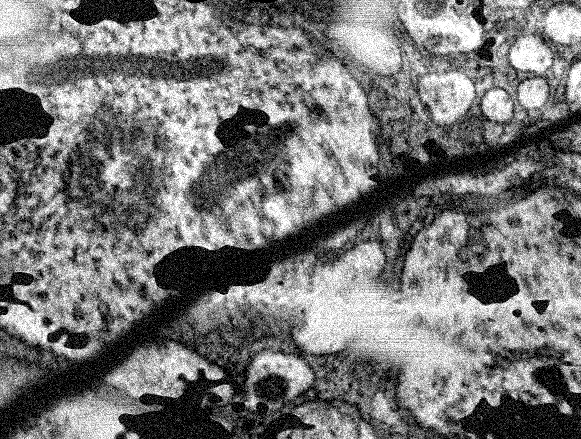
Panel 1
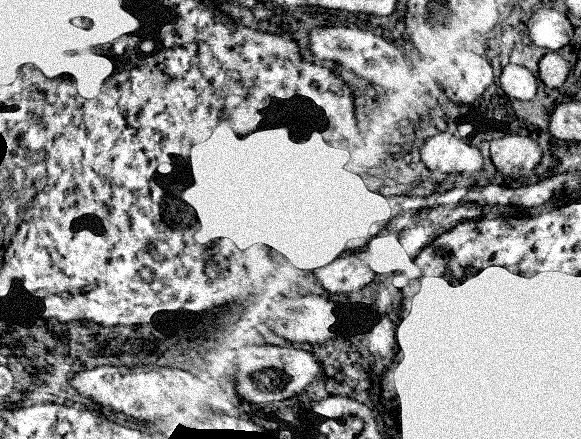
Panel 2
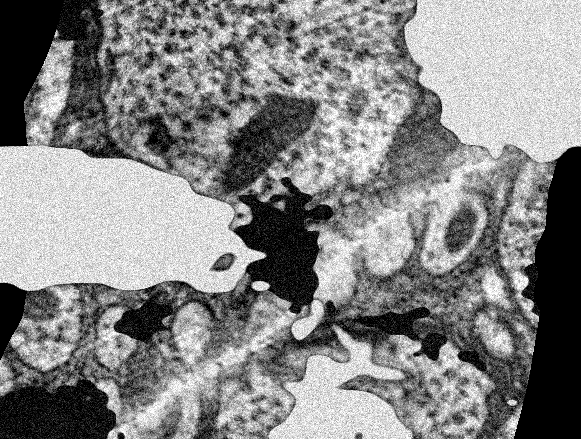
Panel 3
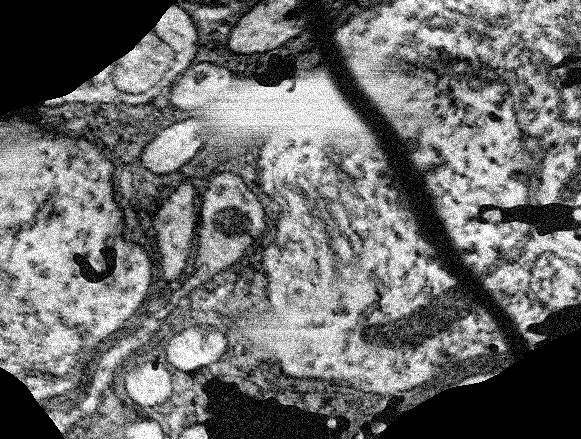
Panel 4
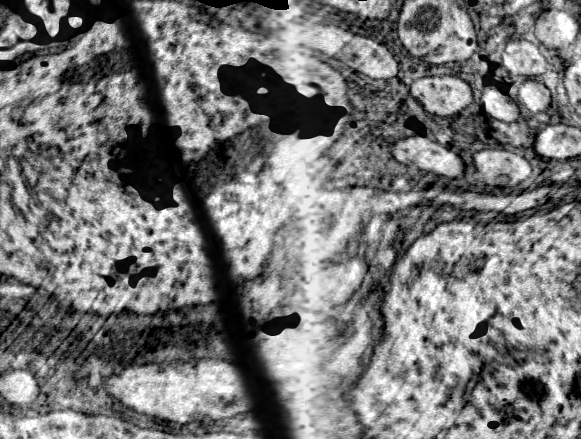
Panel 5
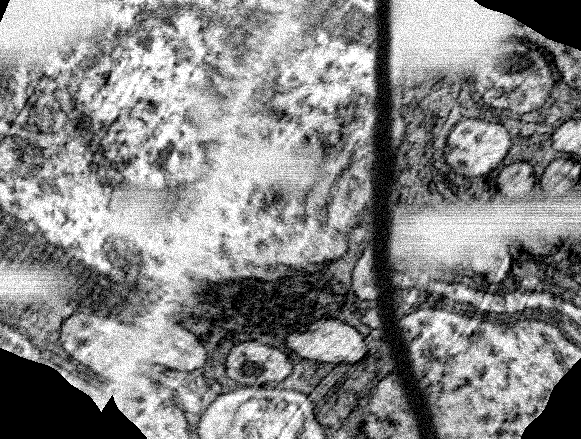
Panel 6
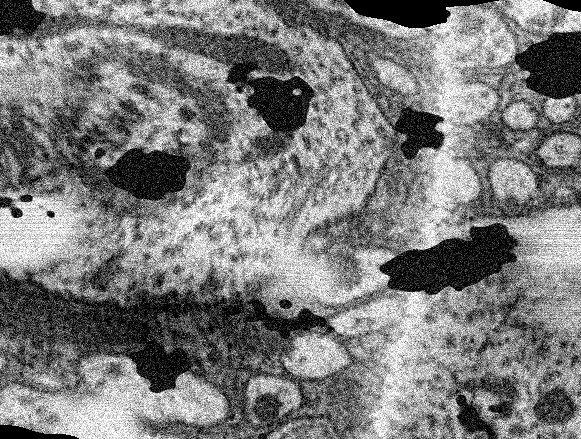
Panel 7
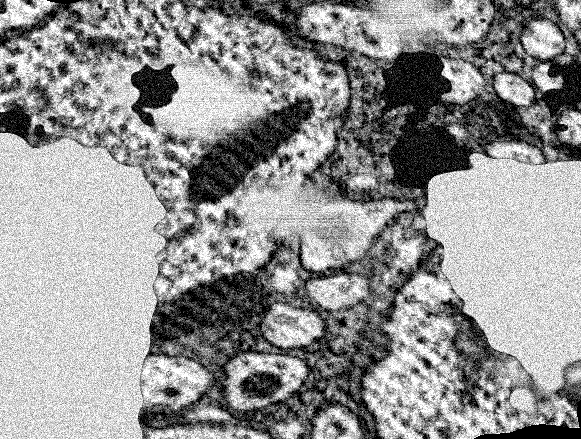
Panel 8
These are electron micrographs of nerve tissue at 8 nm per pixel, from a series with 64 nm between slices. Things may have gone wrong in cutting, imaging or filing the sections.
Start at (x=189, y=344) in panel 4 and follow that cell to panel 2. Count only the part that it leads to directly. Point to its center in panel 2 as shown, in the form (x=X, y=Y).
(x=445, y=153)

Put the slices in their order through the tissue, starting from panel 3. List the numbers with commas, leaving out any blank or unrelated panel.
3, 8, 2, 5, 1, 7, 6, 4

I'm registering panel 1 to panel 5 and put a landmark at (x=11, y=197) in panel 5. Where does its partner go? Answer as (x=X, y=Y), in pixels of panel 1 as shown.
(x=0, y=197)

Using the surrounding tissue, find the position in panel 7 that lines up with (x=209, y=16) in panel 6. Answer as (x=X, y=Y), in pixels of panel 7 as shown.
(x=145, y=45)

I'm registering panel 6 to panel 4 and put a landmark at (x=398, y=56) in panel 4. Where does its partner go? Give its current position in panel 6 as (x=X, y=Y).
(x=95, y=208)

